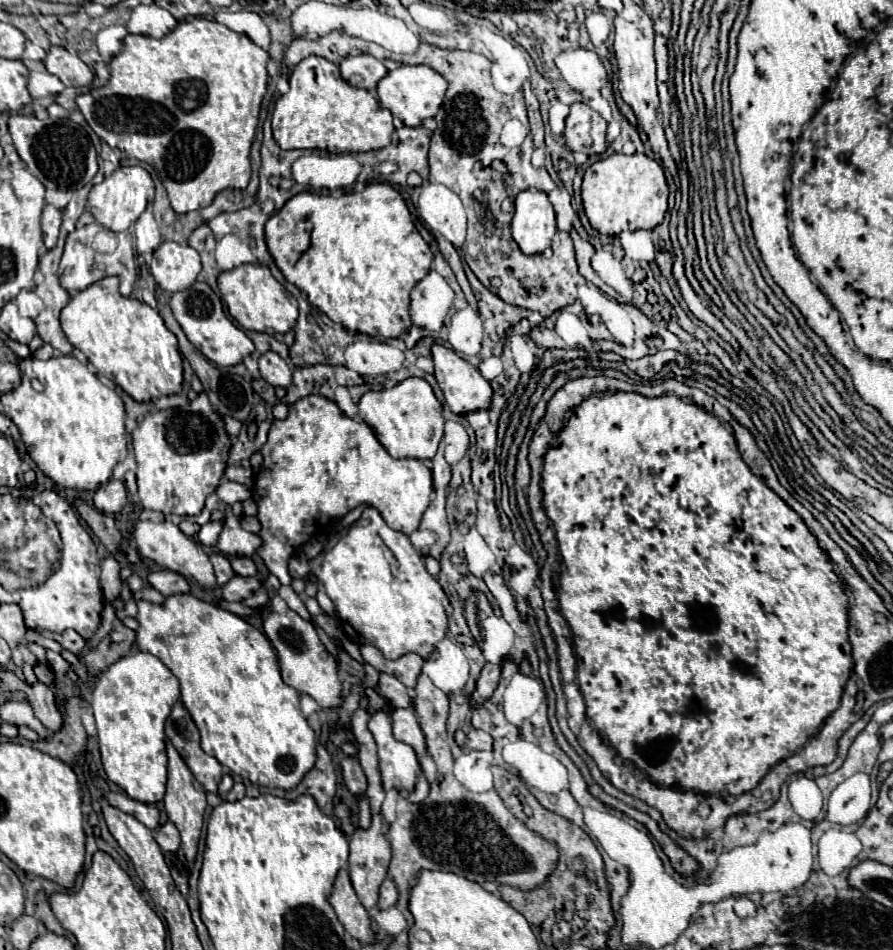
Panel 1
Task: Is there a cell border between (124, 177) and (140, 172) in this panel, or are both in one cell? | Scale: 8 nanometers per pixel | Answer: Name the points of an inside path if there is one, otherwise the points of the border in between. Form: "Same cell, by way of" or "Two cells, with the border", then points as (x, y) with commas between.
Same cell, by way of (132, 178)

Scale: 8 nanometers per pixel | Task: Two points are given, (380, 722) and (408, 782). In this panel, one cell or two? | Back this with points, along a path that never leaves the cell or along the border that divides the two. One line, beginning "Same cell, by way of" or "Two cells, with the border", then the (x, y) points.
Same cell, by way of (399, 765)

